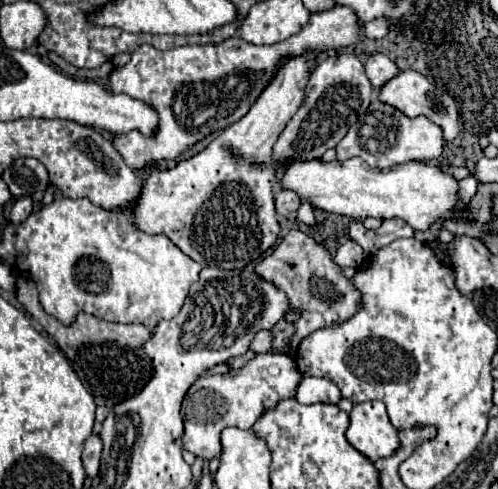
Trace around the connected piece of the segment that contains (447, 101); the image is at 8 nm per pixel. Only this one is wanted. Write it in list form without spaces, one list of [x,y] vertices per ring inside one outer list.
[[[404,70],[400,74],[396,74],[392,80],[388,80],[382,88],[380,88],[380,94],[378,98],[398,110],[402,110],[406,116],[414,118],[414,116],[420,116],[420,114],[426,114],[432,122],[436,122],[438,126],[442,126],[444,130],[444,138],[446,142],[452,142],[458,132],[460,132],[460,126],[458,126],[458,110],[456,110],[456,104],[454,100],[438,90],[430,80],[426,80],[426,76],[422,76],[420,72],[414,72],[414,70]]]

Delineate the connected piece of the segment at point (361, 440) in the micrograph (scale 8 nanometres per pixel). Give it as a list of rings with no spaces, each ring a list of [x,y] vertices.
[[[380,400],[354,406],[346,438],[358,452],[374,462],[392,456],[400,448],[398,430],[390,424],[386,406]]]

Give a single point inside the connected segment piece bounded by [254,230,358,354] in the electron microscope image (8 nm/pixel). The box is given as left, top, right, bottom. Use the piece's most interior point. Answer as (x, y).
(315, 285)

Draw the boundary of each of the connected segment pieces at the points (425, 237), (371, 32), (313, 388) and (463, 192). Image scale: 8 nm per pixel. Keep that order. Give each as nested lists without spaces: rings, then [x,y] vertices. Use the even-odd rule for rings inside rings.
[[[438,220],[438,224],[434,224],[434,228],[428,228],[426,231],[415,231],[414,236],[420,240],[420,242],[434,242],[438,238],[438,232],[442,228],[442,222],[444,220]]]
[[[378,18],[378,20],[372,20],[368,24],[364,24],[362,32],[368,36],[368,38],[374,38],[374,40],[380,40],[388,34],[390,30],[390,22],[386,18]]]
[[[302,378],[296,400],[300,404],[316,404],[316,402],[326,402],[326,404],[338,404],[342,398],[338,386],[326,378]]]
[[[464,178],[458,182],[458,196],[462,196],[462,204],[470,202],[470,198],[477,192],[478,183],[474,178]]]

